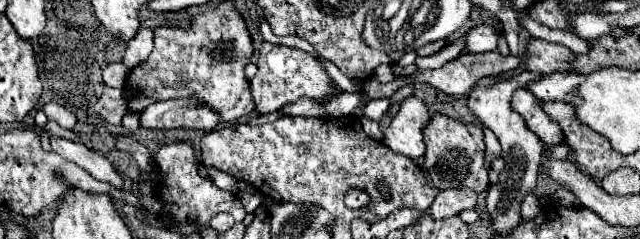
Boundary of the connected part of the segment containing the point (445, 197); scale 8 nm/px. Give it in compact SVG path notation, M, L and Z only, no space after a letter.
M448 189L440 191L434 203L428 207L428 215L432 219L446 219L458 215L464 209L472 209L476 205L476 193L472 189Z

